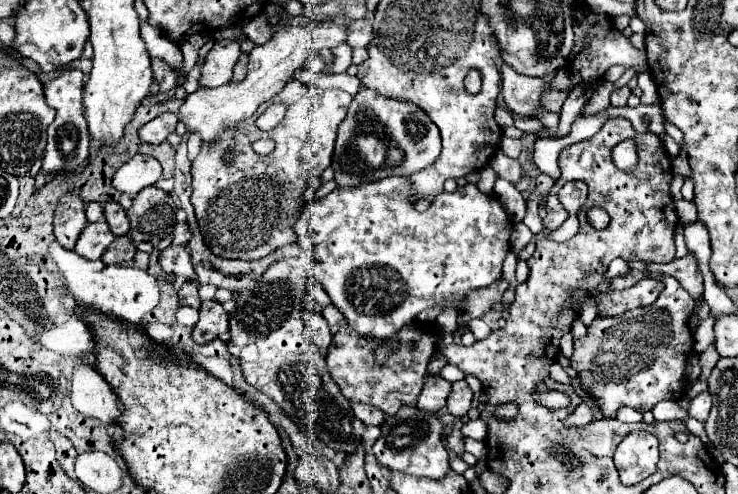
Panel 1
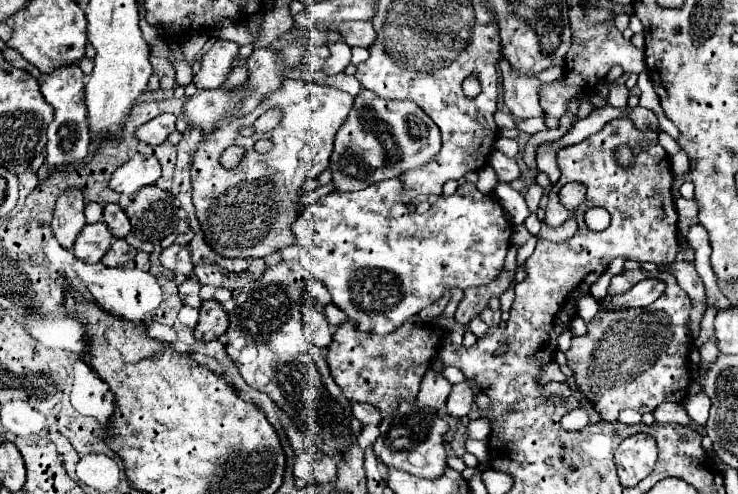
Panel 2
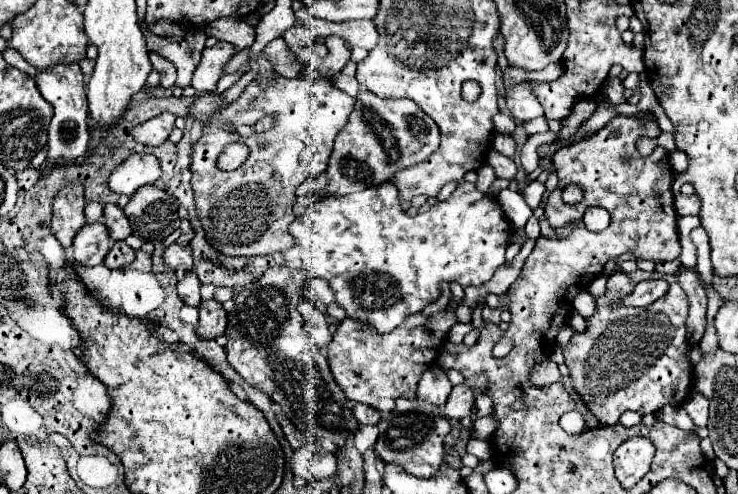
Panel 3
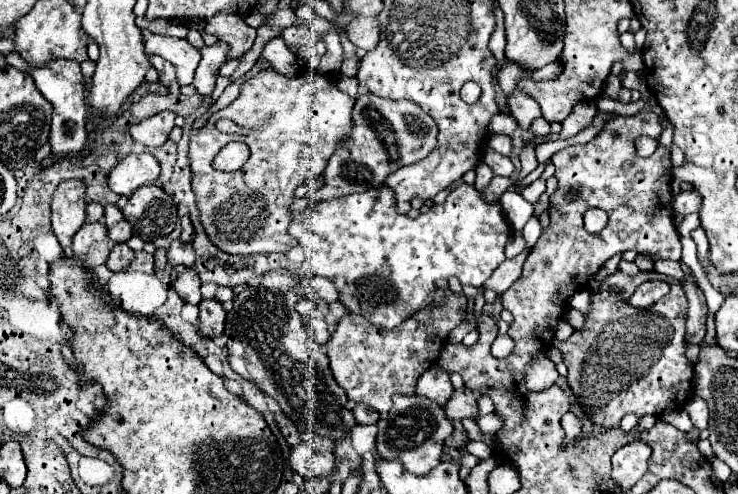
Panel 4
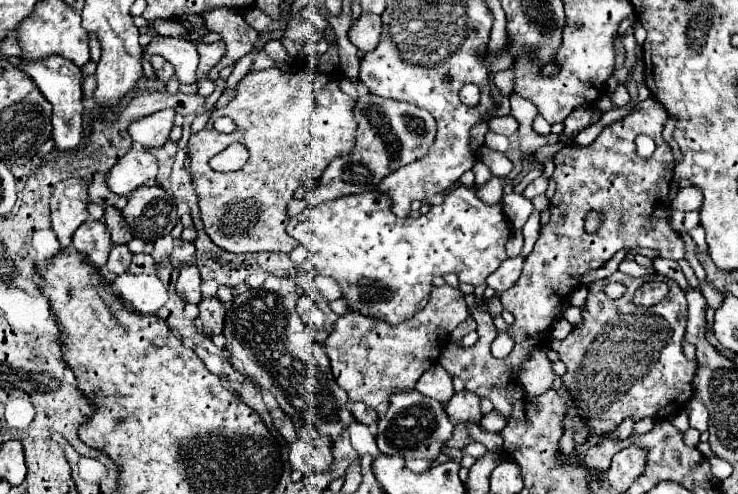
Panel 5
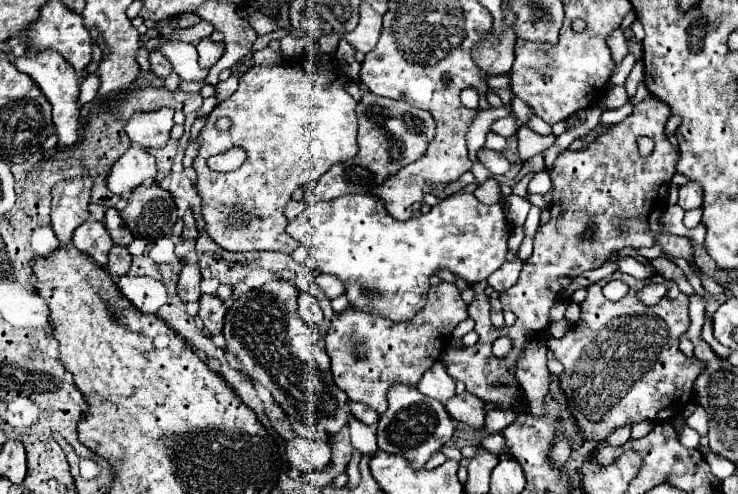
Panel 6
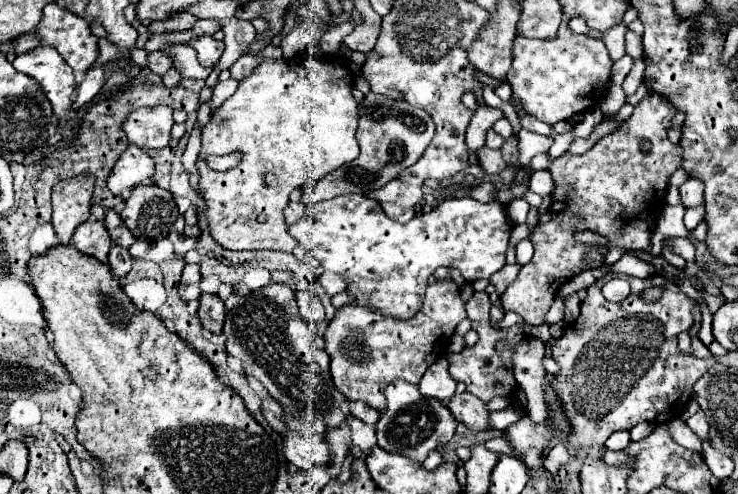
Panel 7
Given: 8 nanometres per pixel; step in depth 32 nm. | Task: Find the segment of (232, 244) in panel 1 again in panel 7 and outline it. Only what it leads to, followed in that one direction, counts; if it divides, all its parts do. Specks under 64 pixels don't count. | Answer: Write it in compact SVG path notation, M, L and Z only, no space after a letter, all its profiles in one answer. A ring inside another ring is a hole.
M333 55L332 60L318 60L313 58L315 56L306 56L308 58L294 58L290 60L284 60L280 58L278 60L266 60L262 62L250 76L246 76L244 80L240 80L238 84L238 90L210 116L210 122L204 126L202 130L202 150L200 150L200 156L196 160L196 168L198 168L198 174L200 174L200 182L198 182L198 188L200 188L200 194L204 198L204 214L206 214L206 220L208 220L208 228L210 228L210 236L226 250L282 250L282 252L292 252L296 246L298 246L298 240L292 238L286 230L286 222L284 222L284 206L288 204L288 196L294 188L298 186L304 186L308 180L320 180L320 176L336 170L336 166L342 166L346 162L352 162L356 156L358 156L358 142L356 142L356 128L358 128L358 102L354 100L352 94L350 94L350 88L353 87L353 76L350 76L350 72L346 70L346 62L340 60L336 55ZM304 59L304 60L303 60ZM341 62L341 63L340 63ZM226 120L226 126L222 126L220 122ZM234 150L240 150L244 156L242 156L242 162L234 168L234 170L228 170L228 172L214 172L206 166L206 156L212 156L212 154L228 154L228 152L234 152ZM264 214L266 216L266 222L258 222L258 216Z

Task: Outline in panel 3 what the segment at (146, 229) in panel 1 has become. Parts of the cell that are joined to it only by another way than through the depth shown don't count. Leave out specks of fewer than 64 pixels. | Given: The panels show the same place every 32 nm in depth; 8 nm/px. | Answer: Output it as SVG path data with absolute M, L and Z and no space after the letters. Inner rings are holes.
M156 186L138 188L124 208L124 214L130 220L132 234L144 242L156 244L180 226L174 198Z

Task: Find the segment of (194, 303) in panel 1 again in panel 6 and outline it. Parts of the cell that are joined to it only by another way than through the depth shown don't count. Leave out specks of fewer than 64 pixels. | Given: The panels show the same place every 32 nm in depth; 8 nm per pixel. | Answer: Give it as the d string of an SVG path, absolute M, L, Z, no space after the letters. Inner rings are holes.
M184 264L178 280L178 296L182 302L198 302L200 292L200 270L198 264Z

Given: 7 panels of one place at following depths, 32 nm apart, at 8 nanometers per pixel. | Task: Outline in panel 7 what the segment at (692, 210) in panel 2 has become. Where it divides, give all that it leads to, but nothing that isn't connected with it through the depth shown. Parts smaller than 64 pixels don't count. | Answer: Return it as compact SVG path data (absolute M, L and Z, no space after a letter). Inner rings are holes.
M688 178L688 182L680 186L680 198L682 198L684 208L700 206L704 202L704 184L700 184L700 180Z

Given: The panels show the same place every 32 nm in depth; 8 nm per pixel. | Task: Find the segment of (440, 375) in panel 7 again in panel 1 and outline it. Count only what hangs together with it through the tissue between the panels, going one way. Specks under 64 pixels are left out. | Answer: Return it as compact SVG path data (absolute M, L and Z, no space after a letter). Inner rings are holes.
M430 376L424 382L420 400L418 400L418 410L424 412L444 412L446 408L446 398L450 394L450 382L446 382L440 376Z

